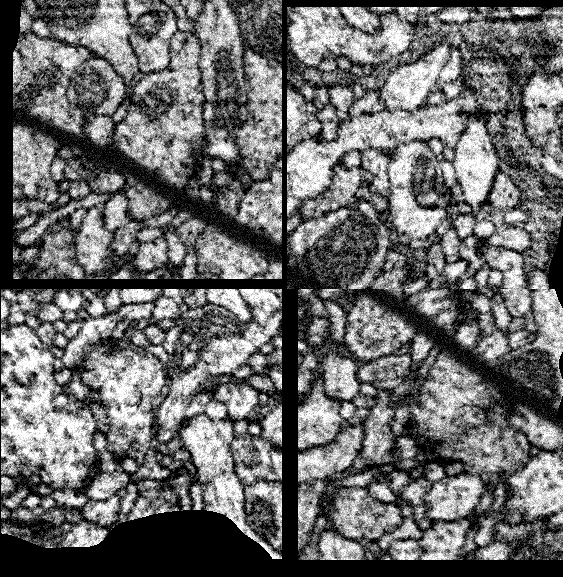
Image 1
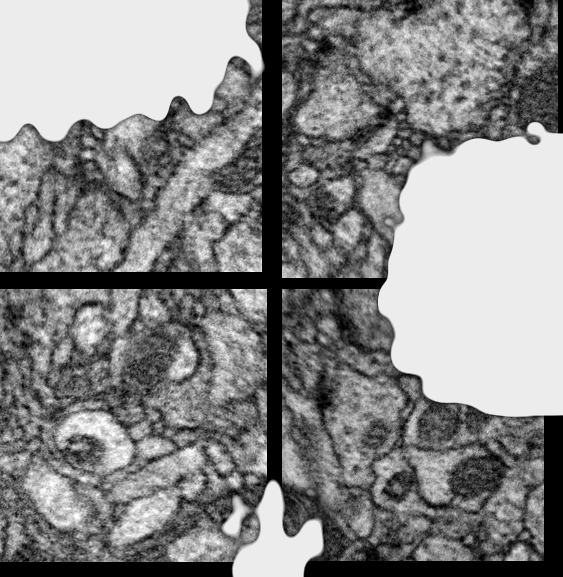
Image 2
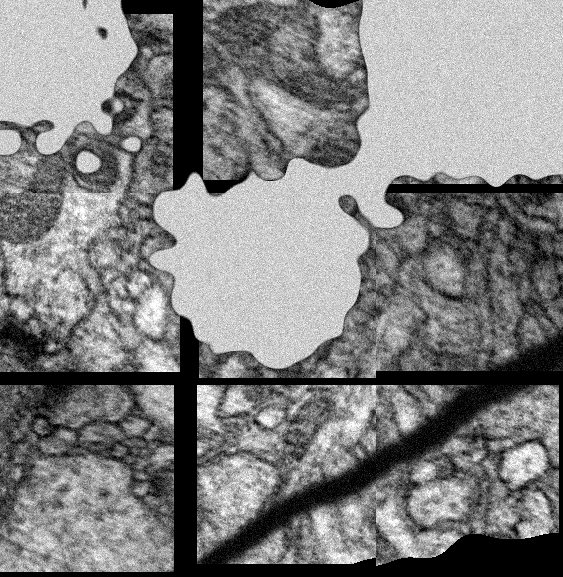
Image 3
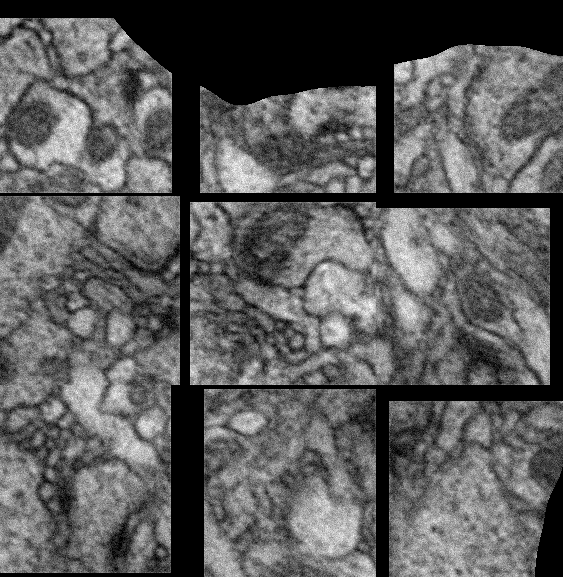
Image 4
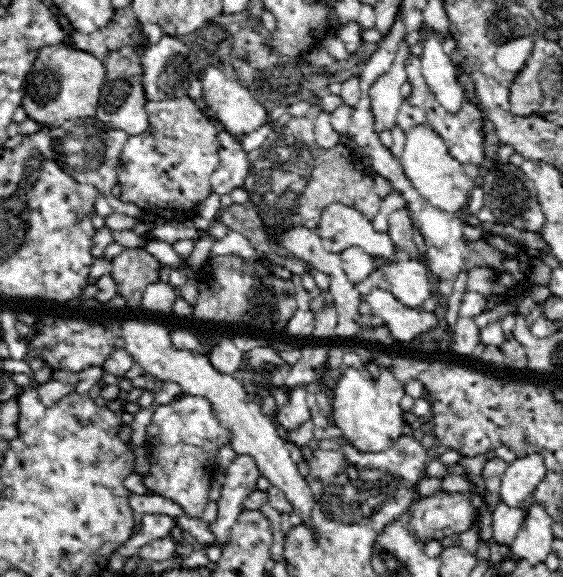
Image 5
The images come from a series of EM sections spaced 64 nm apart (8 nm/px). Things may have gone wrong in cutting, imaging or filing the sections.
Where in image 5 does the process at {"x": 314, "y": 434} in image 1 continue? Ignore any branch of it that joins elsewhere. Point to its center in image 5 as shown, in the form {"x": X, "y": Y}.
{"x": 371, "y": 416}

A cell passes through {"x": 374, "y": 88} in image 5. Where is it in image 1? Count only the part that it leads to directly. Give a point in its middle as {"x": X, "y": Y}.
{"x": 403, "y": 88}

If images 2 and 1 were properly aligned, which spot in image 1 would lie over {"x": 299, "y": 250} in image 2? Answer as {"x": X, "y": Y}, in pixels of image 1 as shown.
{"x": 202, "y": 249}

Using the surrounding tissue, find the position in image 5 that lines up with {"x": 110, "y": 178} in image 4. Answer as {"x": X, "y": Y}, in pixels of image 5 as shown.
{"x": 132, "y": 121}

